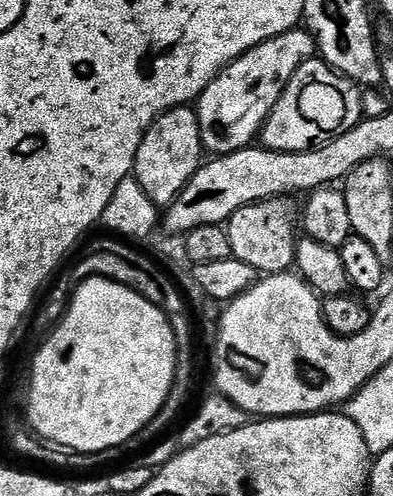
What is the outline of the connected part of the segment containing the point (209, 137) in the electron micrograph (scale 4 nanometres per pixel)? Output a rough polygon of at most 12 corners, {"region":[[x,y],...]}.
{"region":[[298,28],[251,48],[195,103],[202,151],[252,147],[316,54]]}

